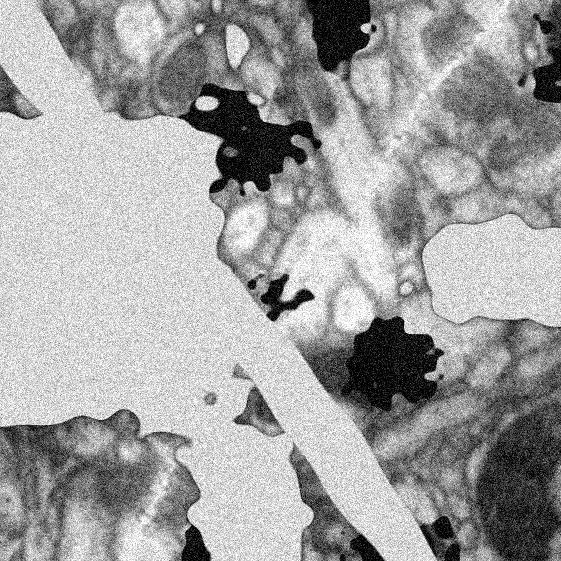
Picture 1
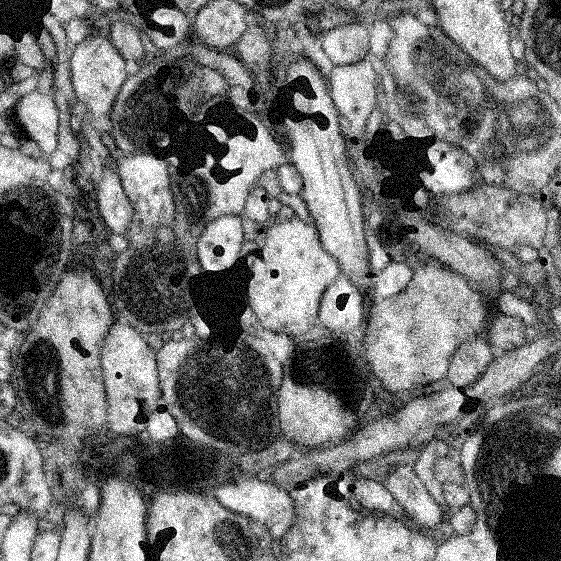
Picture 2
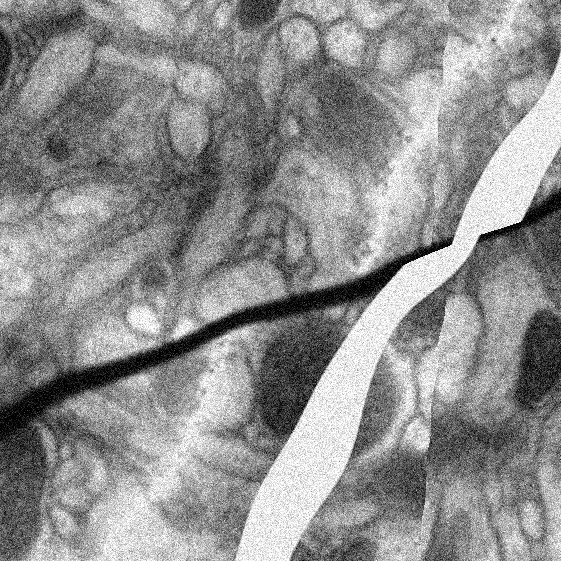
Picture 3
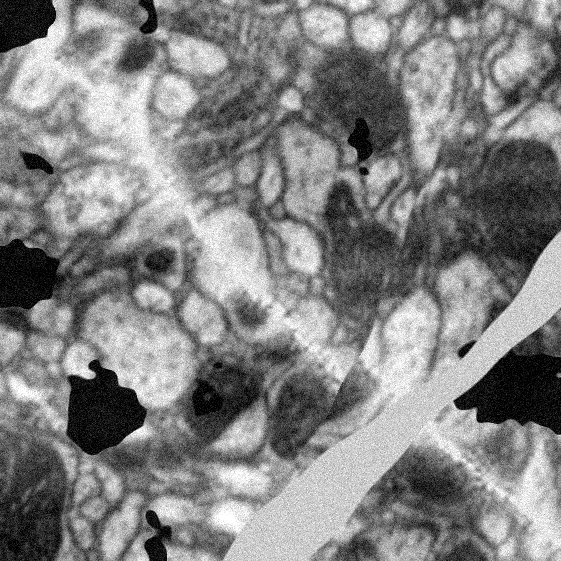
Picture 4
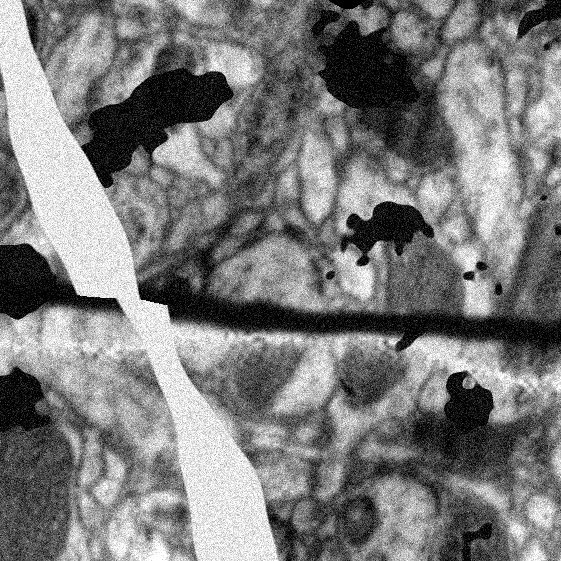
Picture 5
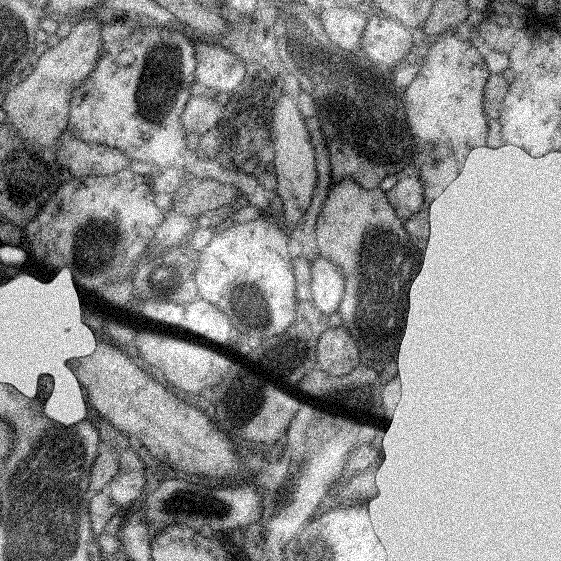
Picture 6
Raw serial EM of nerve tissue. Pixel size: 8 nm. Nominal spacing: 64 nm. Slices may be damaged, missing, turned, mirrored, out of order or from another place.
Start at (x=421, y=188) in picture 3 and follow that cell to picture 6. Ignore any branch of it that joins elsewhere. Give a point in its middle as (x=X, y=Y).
(x=408, y=195)

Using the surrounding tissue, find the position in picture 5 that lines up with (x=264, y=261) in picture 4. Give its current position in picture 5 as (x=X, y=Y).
(x=317, y=286)

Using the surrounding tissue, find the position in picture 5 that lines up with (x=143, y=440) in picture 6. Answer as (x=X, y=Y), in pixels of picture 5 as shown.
(x=124, y=447)

